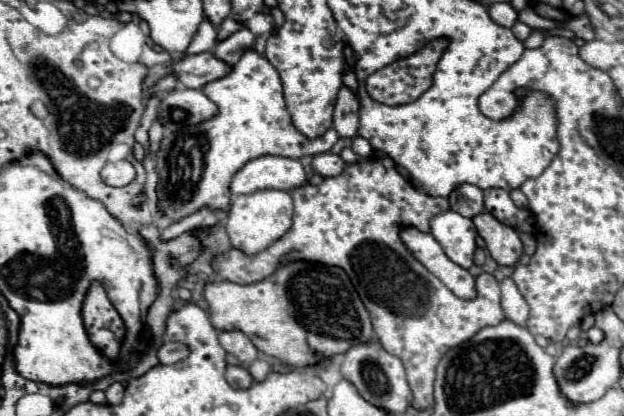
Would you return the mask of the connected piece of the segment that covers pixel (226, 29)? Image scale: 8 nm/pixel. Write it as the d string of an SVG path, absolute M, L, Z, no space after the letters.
M228 17L228 19L222 21L222 25L220 25L220 29L218 29L218 39L226 39L226 35L232 35L234 31L238 31L238 29L242 29L242 27L244 27L244 23L238 23L238 21L234 21L232 17Z

